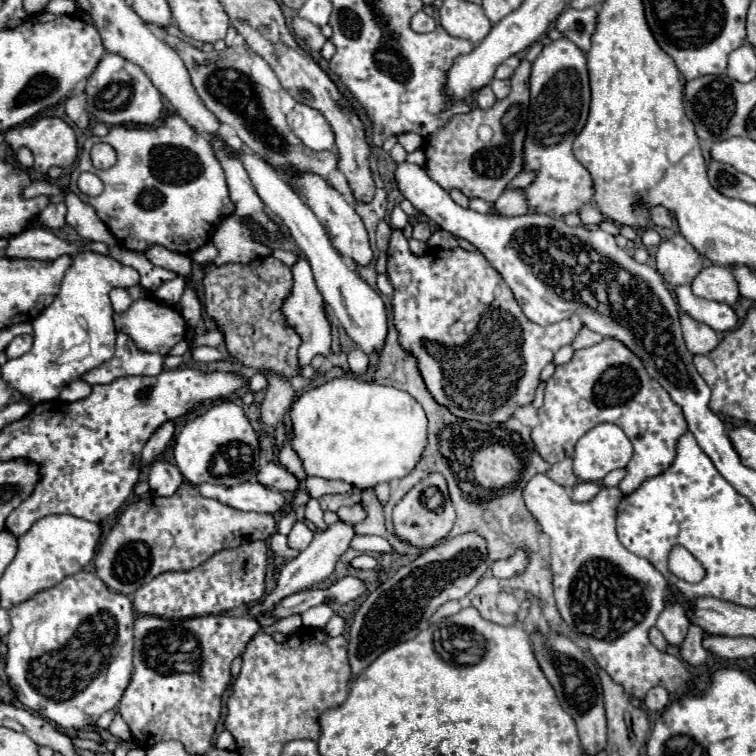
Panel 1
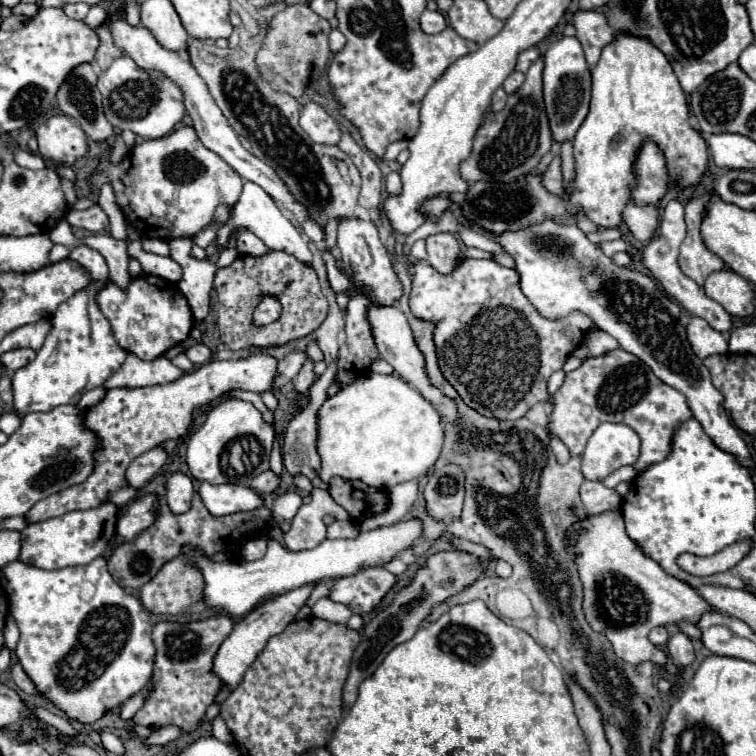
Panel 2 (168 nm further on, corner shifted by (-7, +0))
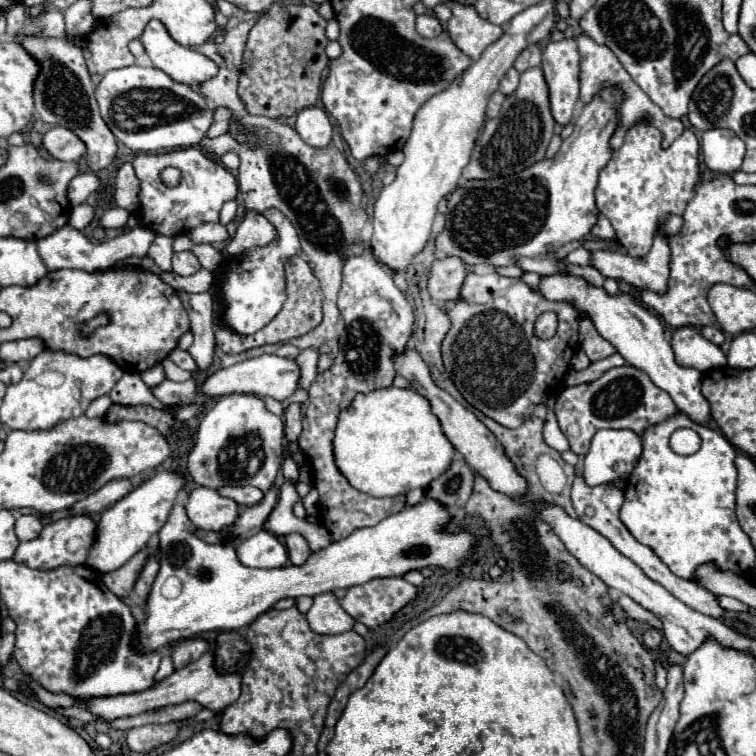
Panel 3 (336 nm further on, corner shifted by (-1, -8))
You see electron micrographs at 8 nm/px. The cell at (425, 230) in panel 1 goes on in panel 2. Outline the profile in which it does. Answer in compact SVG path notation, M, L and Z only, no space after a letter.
M439 233L427 237L429 265L441 275L449 275L463 261L463 247L451 233Z

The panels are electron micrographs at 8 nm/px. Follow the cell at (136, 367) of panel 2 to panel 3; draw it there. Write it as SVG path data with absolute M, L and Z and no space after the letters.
M165 379L159 385L151 387L151 393L165 405L189 405L189 403L195 403L197 385L193 379L183 381L183 383Z

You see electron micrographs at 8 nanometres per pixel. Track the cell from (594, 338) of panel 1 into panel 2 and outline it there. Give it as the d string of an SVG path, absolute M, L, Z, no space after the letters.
M593 331L593 333L589 333L587 339L585 339L585 345L589 347L593 357L605 355L607 351L613 351L613 349L619 347L619 343L611 335L607 335L605 331Z

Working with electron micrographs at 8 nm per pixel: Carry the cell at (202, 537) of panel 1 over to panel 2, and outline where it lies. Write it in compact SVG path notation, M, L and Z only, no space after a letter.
M195 493L193 497L193 503L191 503L191 509L183 515L173 515L169 511L167 505L161 505L159 507L159 513L157 513L157 521L155 525L151 525L149 529L145 529L137 541L133 543L125 543L121 547L117 547L109 559L107 559L107 565L109 565L109 571L111 571L111 577L127 591L135 591L139 587L143 587L145 583L149 583L155 573L167 563L171 561L173 557L177 557L181 553L181 545L185 543L191 543L191 545L197 545L201 547L207 555L215 555L219 551L237 551L243 541L249 537L257 537L257 535L269 535L273 529L273 517L271 517L271 511L267 507L259 507L255 511L249 511L249 513L233 513L233 515L225 515L225 517L213 517L203 501L199 499L199 495Z

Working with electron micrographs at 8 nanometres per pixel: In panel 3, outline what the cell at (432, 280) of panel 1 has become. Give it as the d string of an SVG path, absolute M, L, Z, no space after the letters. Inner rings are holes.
M471 271L465 277L459 297L447 301L443 311L451 321L441 343L445 373L469 405L509 429L517 429L527 421L535 405L543 403L557 383L563 383L571 357L579 349L579 311L569 307L569 303L549 303L541 299L541 295L529 289L521 279L497 273L477 275ZM545 311L557 315L557 333L549 339L539 339L533 329Z

